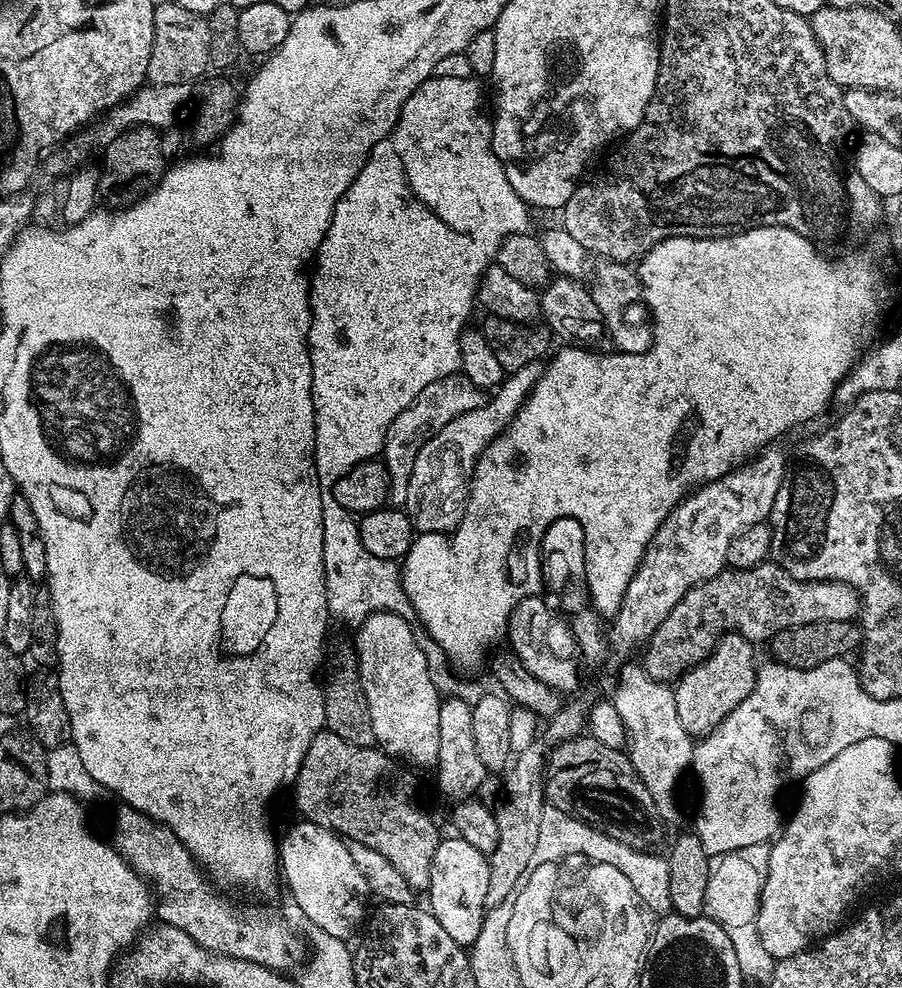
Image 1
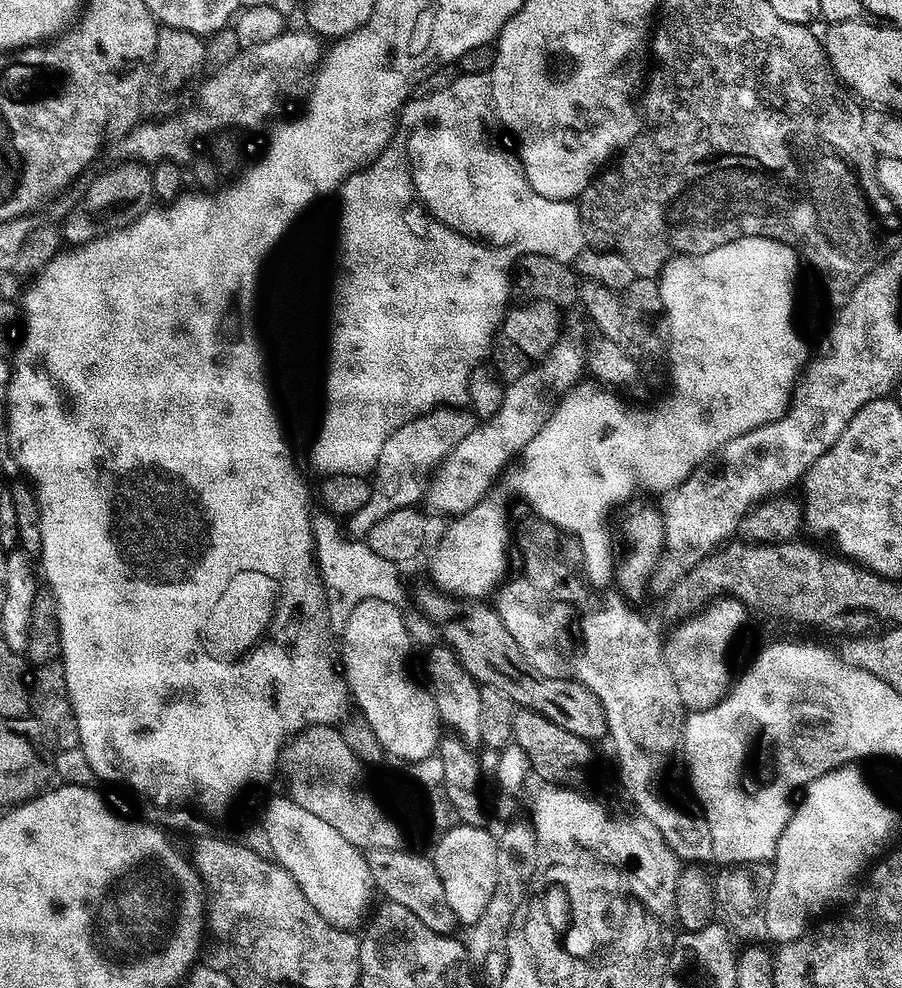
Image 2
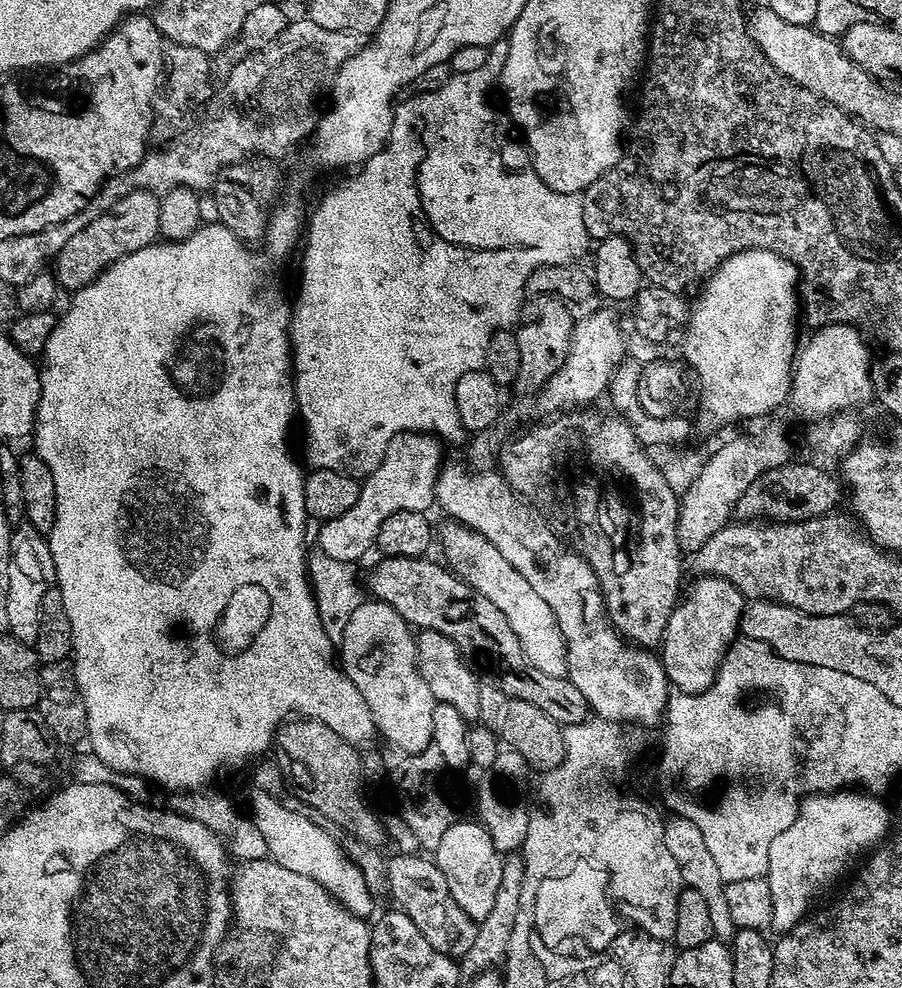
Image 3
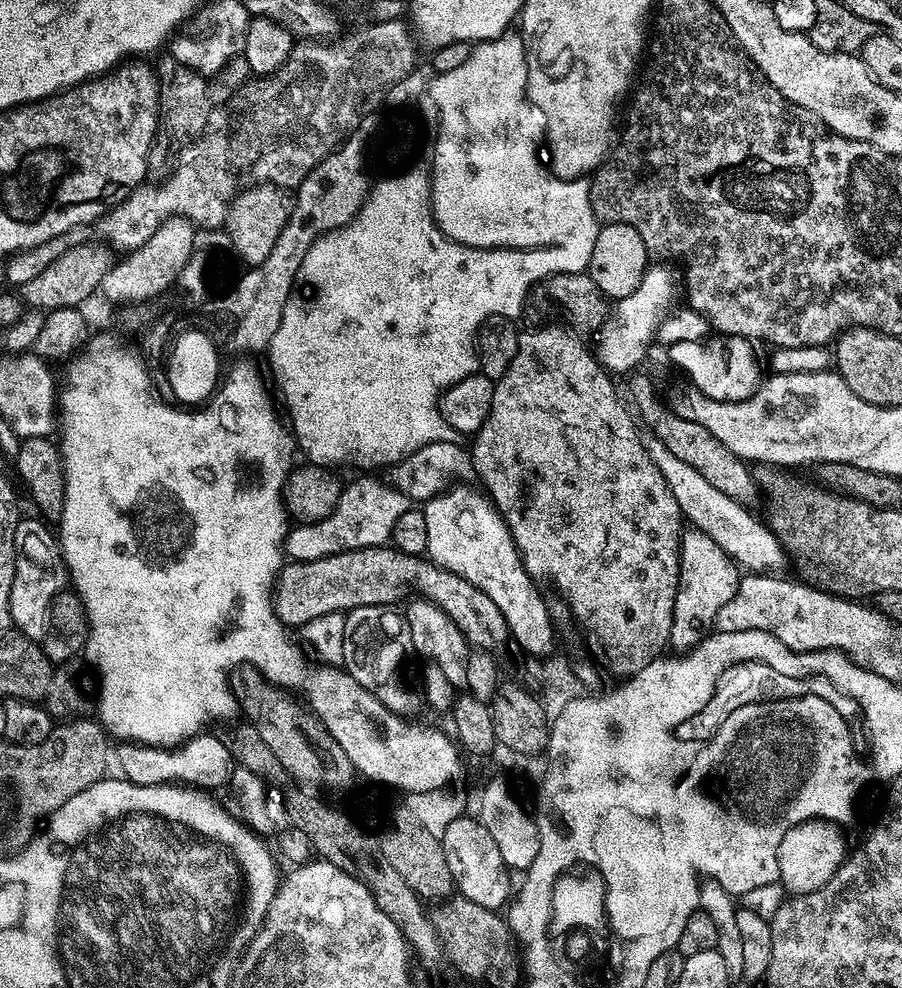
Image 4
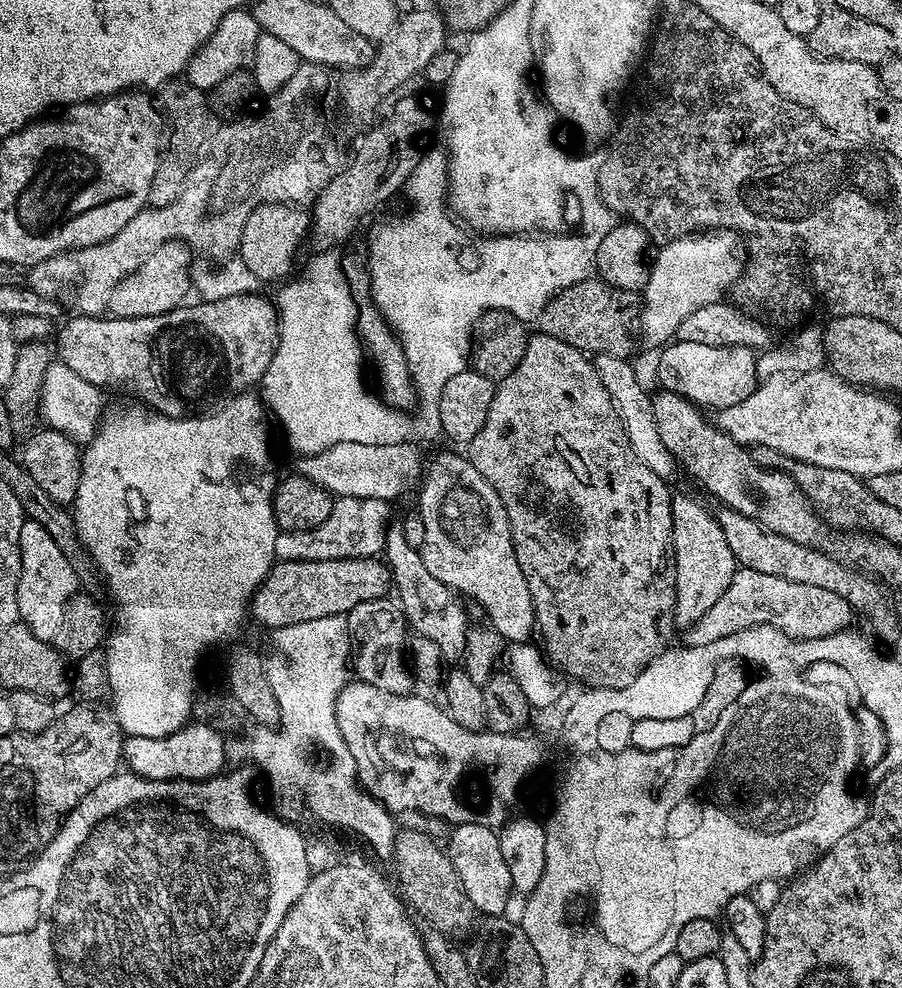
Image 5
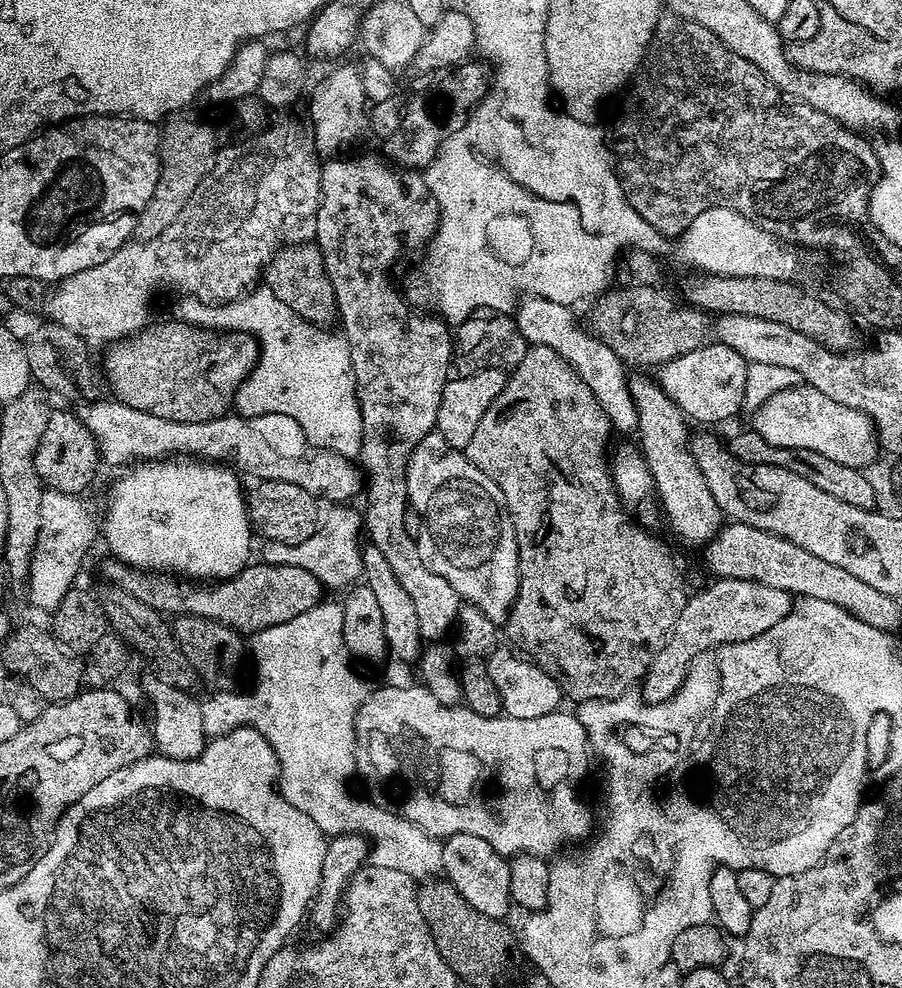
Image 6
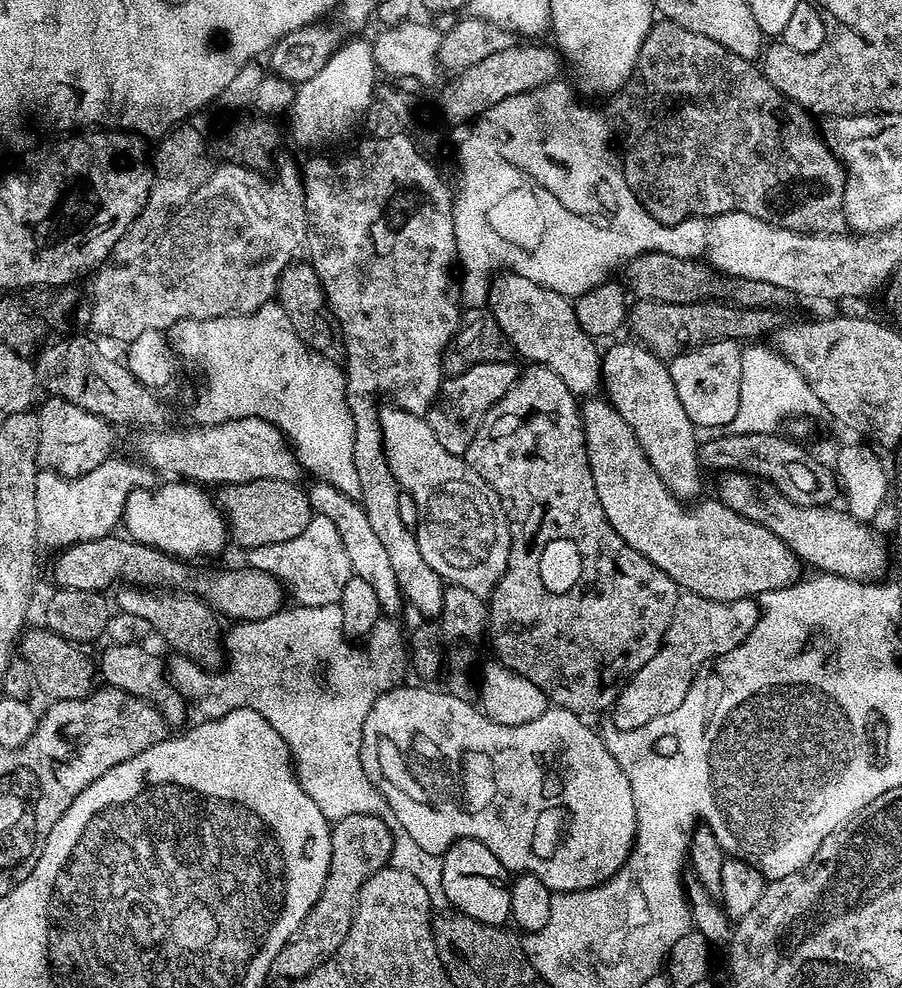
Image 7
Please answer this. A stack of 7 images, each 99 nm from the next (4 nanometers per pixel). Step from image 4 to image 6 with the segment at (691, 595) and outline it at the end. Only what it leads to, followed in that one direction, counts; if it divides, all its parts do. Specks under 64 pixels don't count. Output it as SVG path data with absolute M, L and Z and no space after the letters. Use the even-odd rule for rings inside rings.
M648 374L629 375L628 386L637 410L635 431L640 434L640 455L650 470L654 492L658 500L660 496L660 504L668 515L668 524L678 539L703 546L720 531L722 513L718 502L714 502L714 494L710 494L710 486L706 486L706 478L702 478L702 470L698 470L698 462L690 447L686 417Z

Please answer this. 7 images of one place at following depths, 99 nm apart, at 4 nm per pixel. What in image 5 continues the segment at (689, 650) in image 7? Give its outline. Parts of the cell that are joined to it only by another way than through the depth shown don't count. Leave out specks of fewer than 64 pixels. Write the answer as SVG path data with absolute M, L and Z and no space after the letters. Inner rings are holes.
M740 566L734 578L730 578L726 594L722 594L722 598L718 598L718 602L714 602L714 606L710 606L710 610L706 610L706 614L702 614L702 618L698 618L698 622L694 622L683 633L683 643L691 646L718 642L718 638L759 624L770 624L778 631L793 636L795 640L809 640L847 629L852 618L853 605L838 594Z

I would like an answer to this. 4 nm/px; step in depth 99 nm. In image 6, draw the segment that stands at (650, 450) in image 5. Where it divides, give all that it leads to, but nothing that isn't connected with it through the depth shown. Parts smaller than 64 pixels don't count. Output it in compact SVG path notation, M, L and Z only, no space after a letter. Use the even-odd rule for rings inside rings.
M527 295L514 312L516 328L529 345L544 345L554 350L571 365L576 375L594 394L604 413L613 424L615 431L632 432L637 426L637 410L633 396L629 392L628 370L614 350L606 346L600 338L587 329L582 330L576 324L573 309L565 304L550 302L541 296Z

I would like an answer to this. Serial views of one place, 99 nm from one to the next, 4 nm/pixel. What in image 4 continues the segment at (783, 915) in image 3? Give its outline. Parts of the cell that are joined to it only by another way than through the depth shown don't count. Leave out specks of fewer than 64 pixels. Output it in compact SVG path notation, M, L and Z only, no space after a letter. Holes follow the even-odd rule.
M807 820L794 826L782 838L776 851L779 883L784 885L785 893L792 896L805 896L830 882L830 878L846 859L844 836L840 833L841 825L831 820Z

